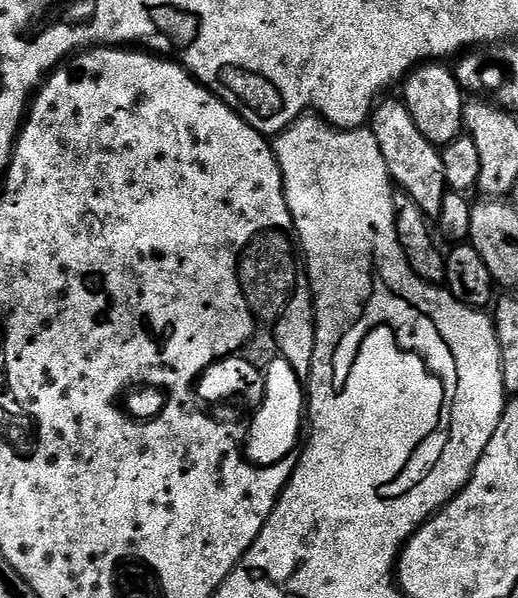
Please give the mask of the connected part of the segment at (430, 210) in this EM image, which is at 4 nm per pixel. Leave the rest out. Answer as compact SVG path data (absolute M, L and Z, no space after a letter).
M381 99L375 105L370 117L370 130L378 138L378 150L382 150L382 158L386 158L392 183L399 191L410 194L410 198L422 206L429 218L439 217L442 198L446 198L450 190L446 170L442 167L442 151L429 142L426 134L422 134L414 118L410 118L410 110L404 105L403 99L388 99Z

